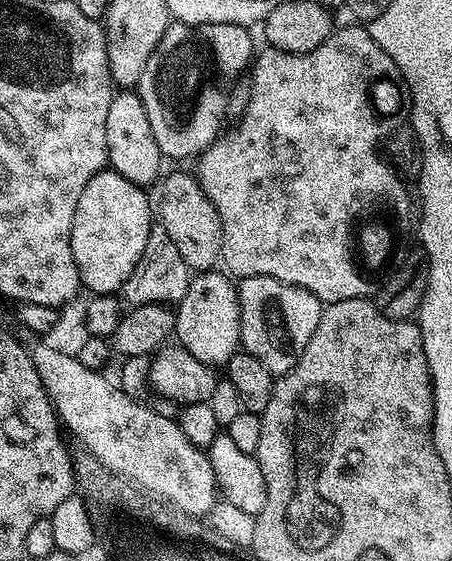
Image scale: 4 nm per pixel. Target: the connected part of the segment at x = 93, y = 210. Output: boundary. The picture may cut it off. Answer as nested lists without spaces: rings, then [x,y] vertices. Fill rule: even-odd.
[[[105,170],[91,176],[80,191],[80,197],[76,202],[76,213],[72,216],[72,229],[70,238],[70,250],[80,271],[80,283],[85,289],[89,288],[92,294],[116,294],[124,287],[124,283],[130,278],[138,258],[142,258],[148,231],[154,226],[154,208],[148,205],[148,196],[141,185],[122,178],[122,174],[111,170]]]

